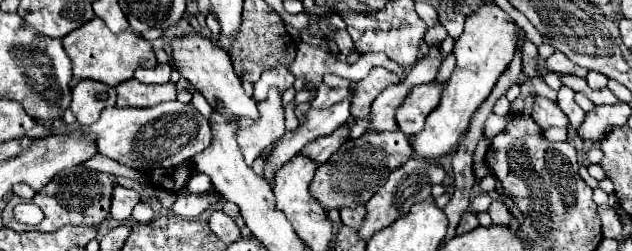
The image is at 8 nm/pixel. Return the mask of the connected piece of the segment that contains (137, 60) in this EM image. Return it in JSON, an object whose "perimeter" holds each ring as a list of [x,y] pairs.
{"perimeter":[[[98,17],[88,21],[84,27],[78,27],[76,31],[72,31],[72,35],[66,35],[62,39],[62,45],[72,61],[72,87],[82,79],[100,81],[114,87],[122,81],[132,79],[138,67],[154,67],[158,63],[154,57],[152,45],[146,39],[142,39],[140,35],[134,35],[132,31],[112,33],[106,27],[106,23]]]}

